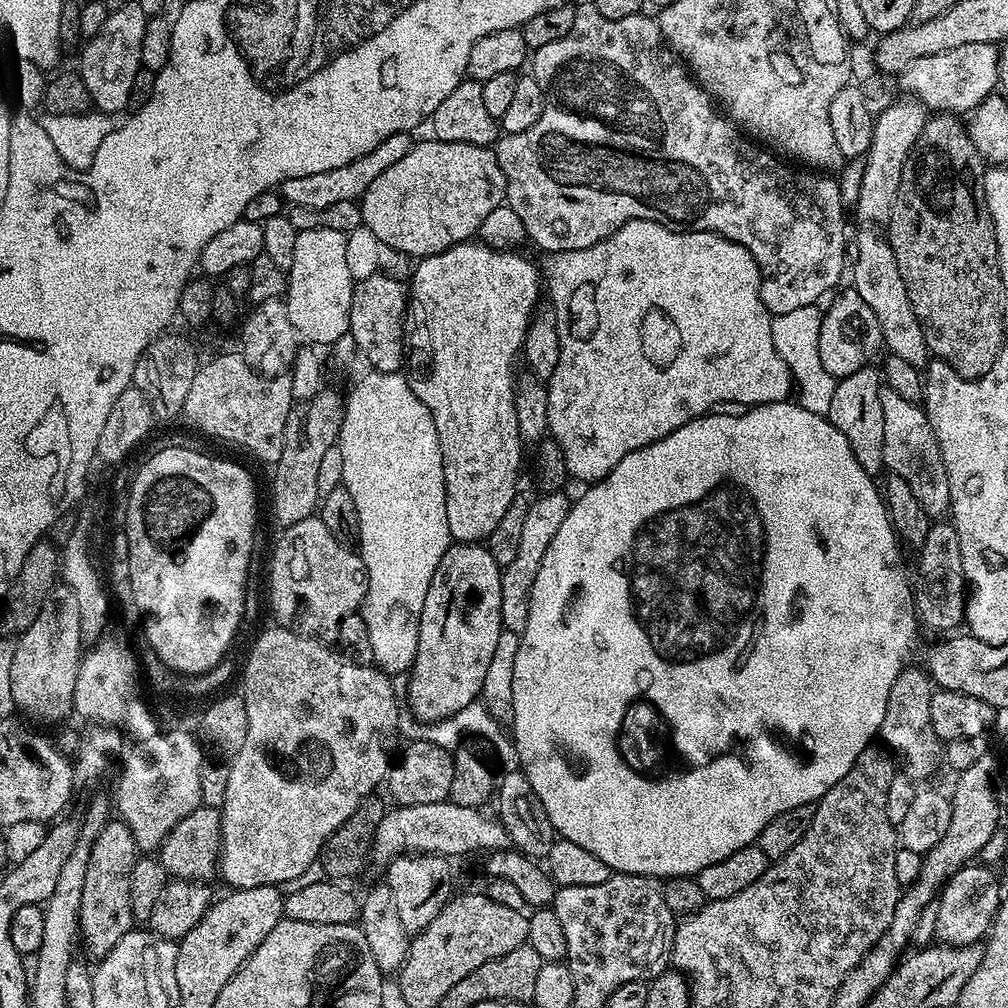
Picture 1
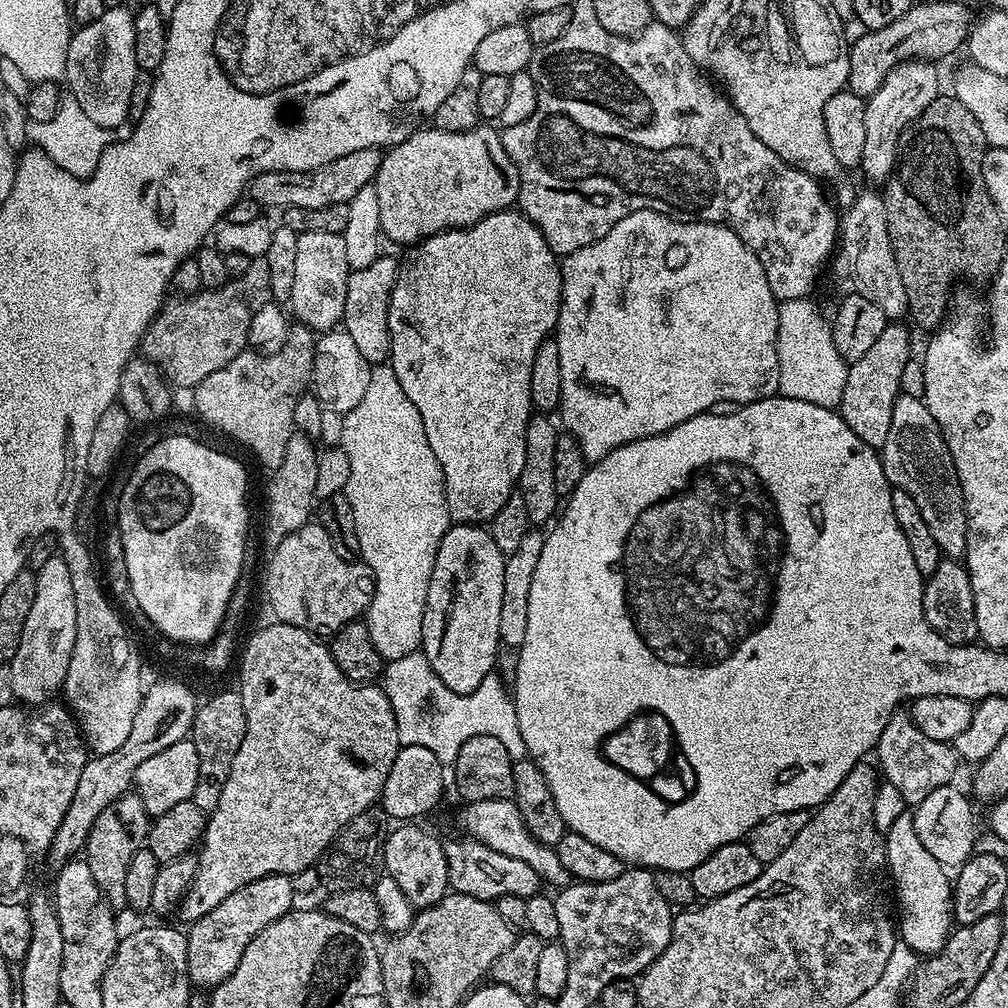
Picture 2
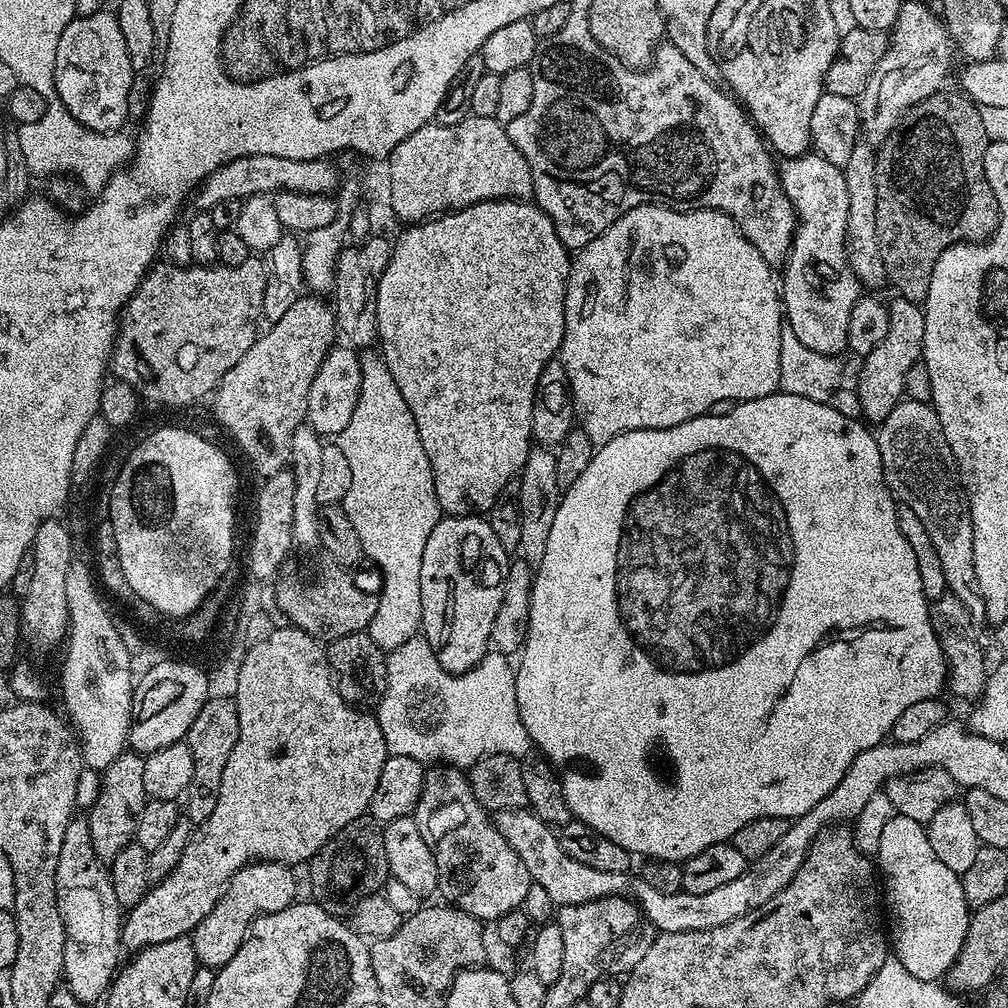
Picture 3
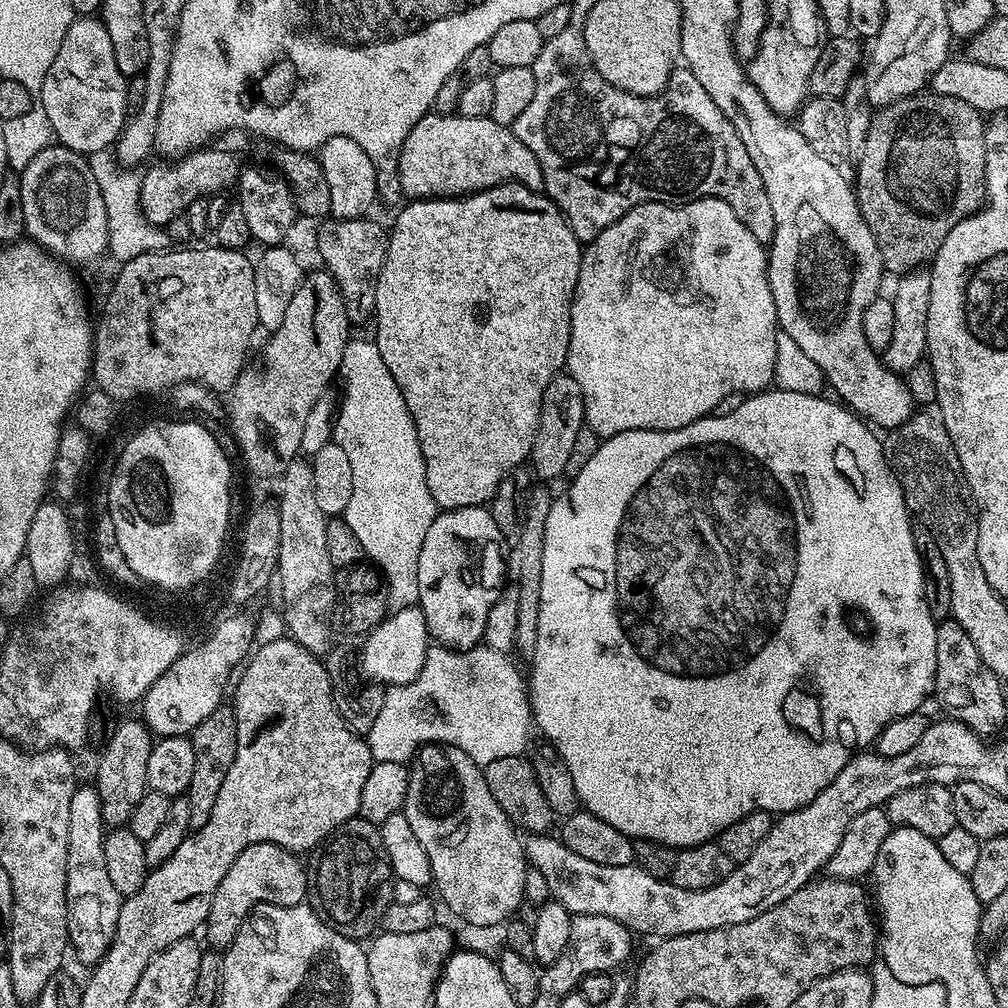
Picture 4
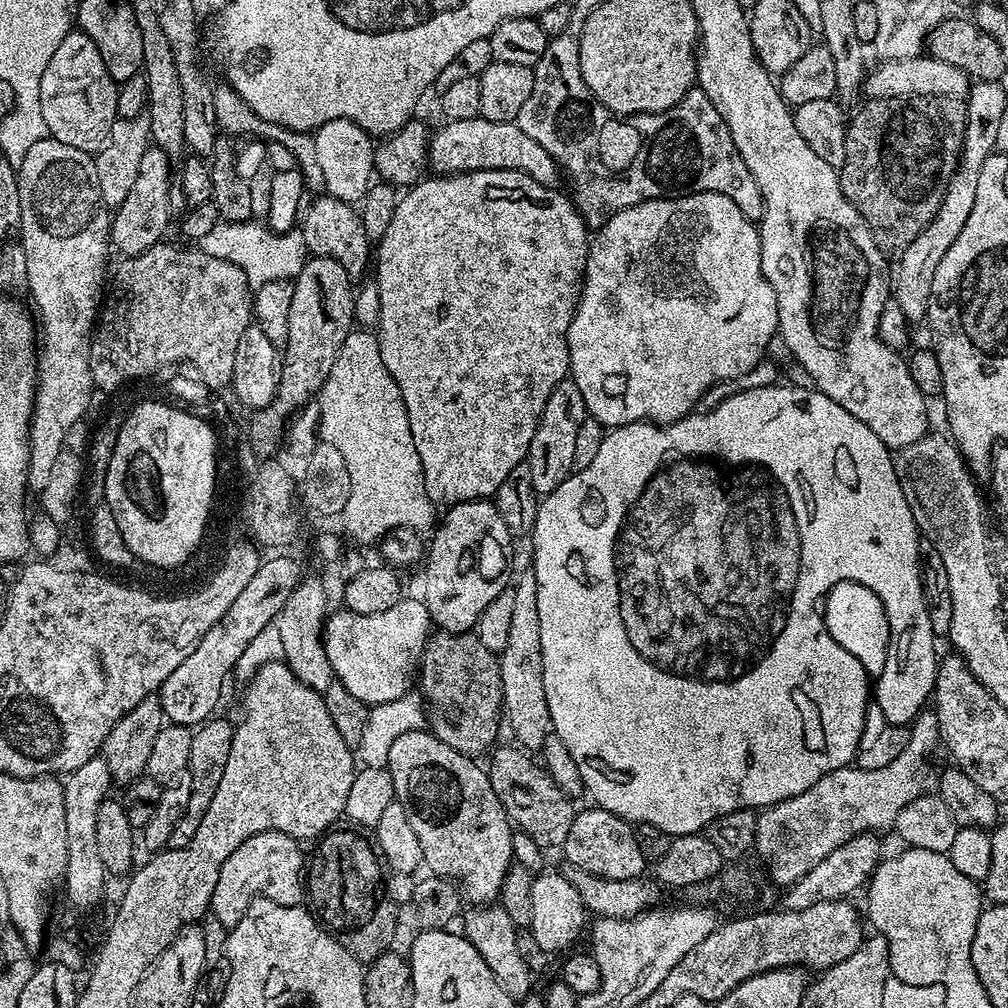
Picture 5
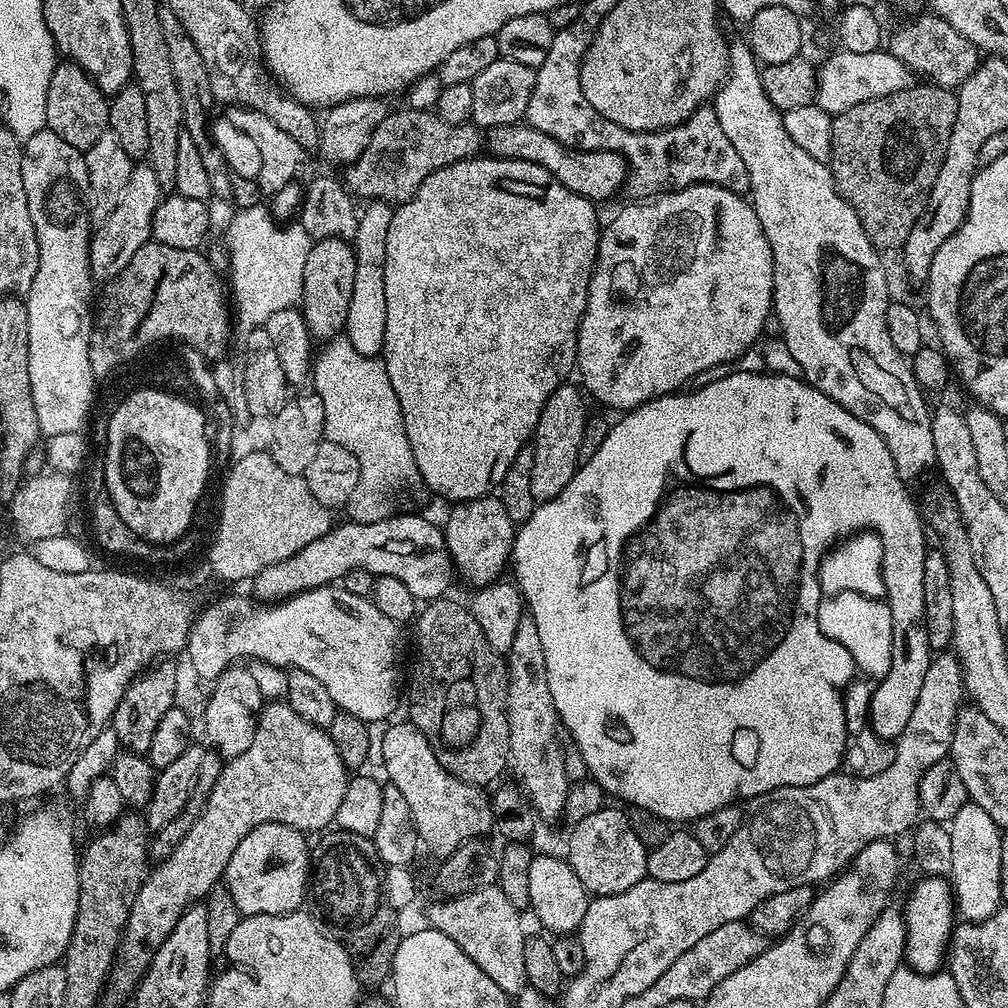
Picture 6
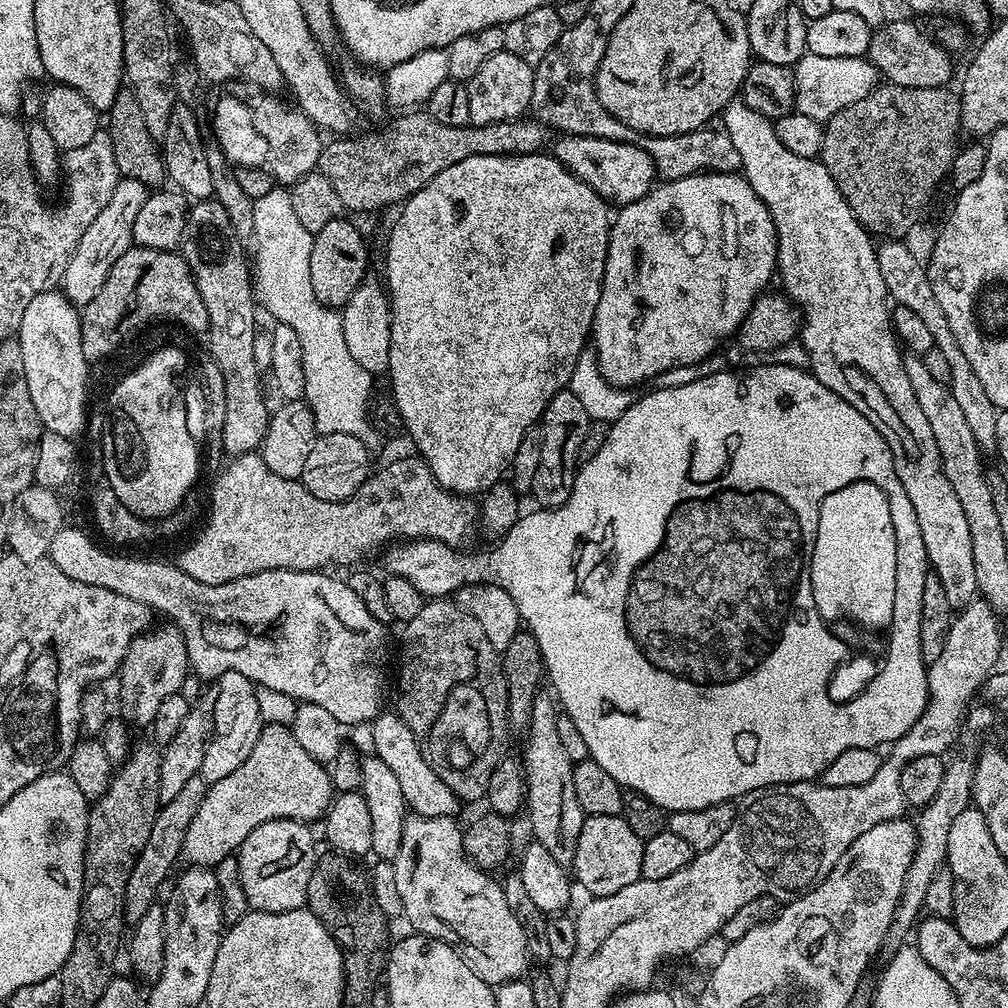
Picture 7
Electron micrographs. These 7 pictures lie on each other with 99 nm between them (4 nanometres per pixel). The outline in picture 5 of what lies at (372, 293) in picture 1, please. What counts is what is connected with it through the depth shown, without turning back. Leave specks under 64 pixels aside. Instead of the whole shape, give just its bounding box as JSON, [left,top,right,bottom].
[298,194,374,278]

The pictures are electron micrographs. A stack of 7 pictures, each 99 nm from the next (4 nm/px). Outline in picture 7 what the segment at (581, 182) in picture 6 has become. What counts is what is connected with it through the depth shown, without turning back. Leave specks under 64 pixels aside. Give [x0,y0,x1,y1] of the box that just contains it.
[550,134,658,206]

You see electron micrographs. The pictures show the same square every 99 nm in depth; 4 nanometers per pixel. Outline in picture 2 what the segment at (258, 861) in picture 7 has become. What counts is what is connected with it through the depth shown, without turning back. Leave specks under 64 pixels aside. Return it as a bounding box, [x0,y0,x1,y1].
[186,876,294,990]

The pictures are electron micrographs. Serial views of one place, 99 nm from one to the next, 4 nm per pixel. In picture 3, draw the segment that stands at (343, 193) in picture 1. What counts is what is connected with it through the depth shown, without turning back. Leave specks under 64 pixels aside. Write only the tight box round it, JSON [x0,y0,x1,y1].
[195,154,342,210]

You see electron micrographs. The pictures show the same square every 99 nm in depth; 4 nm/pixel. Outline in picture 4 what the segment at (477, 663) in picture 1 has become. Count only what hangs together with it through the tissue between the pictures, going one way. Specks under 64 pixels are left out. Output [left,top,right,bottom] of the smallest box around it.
[418,507,506,650]

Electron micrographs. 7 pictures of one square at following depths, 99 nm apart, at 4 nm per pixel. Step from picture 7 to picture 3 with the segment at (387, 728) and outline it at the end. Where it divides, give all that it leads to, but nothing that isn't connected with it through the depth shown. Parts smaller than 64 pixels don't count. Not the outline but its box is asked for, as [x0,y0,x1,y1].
[414,766,533,922]

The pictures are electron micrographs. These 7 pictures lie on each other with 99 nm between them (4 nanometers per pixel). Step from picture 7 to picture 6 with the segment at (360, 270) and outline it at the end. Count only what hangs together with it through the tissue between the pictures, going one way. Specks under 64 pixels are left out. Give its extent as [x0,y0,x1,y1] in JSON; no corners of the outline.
[302,236,354,342]

